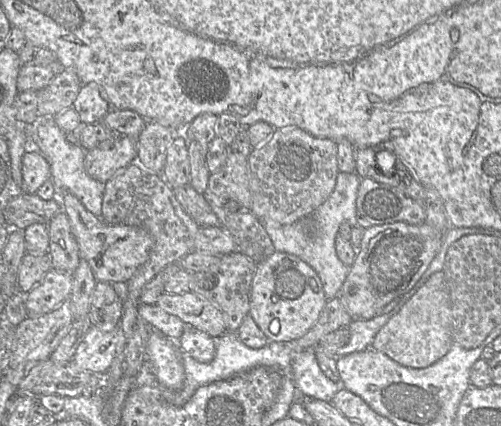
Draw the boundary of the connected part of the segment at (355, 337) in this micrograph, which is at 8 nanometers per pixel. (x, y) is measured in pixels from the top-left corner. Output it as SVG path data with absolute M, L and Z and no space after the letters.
M378 315L369 320L353 320L348 325L350 331L349 341L337 351L337 357L370 349L376 334L391 318L384 319L382 315Z

